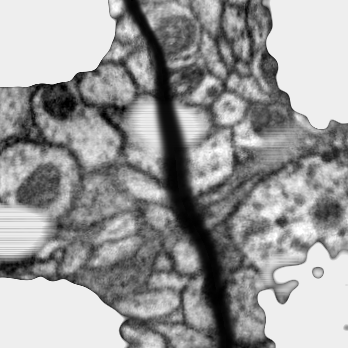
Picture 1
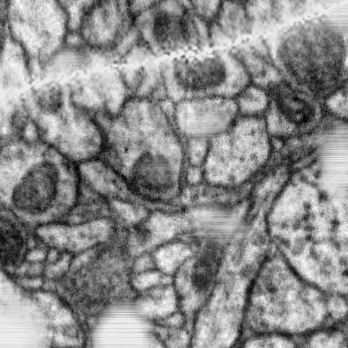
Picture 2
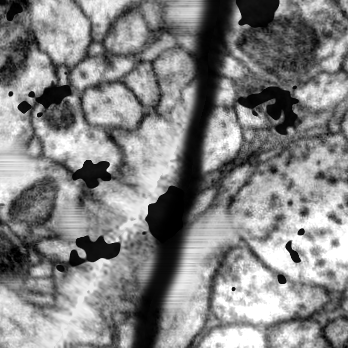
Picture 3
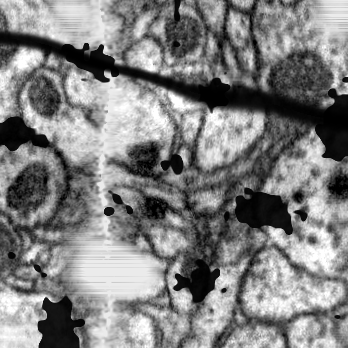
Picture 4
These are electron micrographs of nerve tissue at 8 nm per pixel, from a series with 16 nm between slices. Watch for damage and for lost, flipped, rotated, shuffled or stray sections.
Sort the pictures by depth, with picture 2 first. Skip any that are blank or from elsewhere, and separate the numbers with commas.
2, 3, 4, 1

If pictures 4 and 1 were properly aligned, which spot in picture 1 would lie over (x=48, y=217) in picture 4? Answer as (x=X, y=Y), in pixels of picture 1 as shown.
(x=62, y=216)

